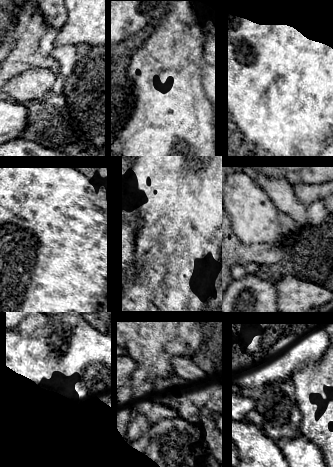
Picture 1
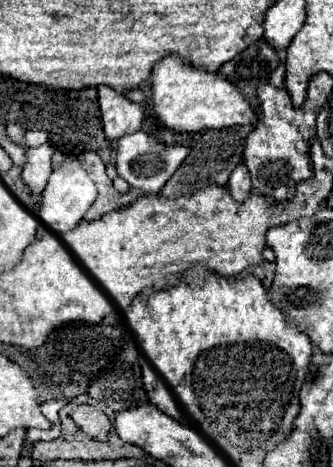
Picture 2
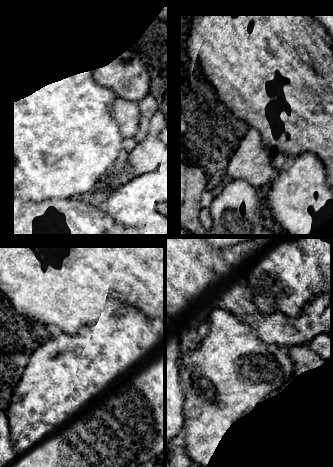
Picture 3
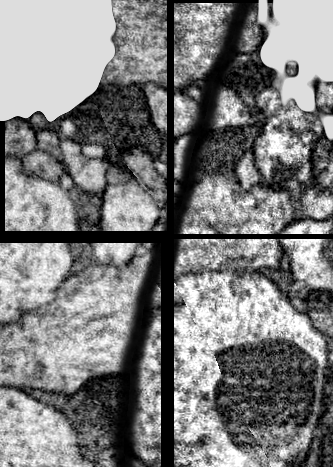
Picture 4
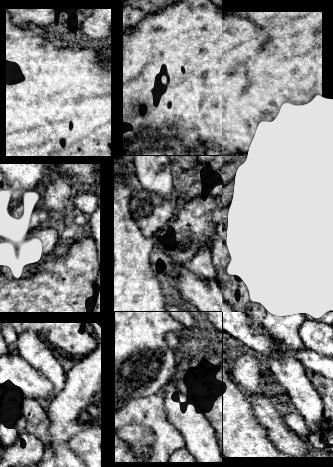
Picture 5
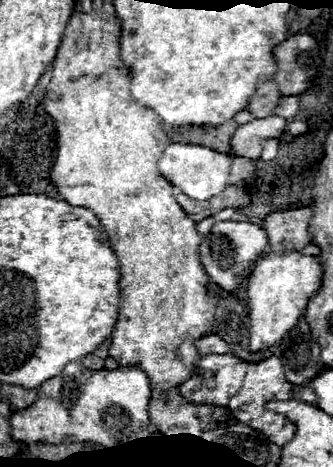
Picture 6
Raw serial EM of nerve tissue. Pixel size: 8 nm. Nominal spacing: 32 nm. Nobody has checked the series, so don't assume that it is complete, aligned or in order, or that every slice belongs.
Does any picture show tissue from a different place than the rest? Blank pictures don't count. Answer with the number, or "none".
5

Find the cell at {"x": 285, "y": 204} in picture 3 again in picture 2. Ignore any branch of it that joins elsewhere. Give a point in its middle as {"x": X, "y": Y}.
{"x": 183, "y": 99}

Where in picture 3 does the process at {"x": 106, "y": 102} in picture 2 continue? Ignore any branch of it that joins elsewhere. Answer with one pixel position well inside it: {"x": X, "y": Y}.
{"x": 252, "y": 163}

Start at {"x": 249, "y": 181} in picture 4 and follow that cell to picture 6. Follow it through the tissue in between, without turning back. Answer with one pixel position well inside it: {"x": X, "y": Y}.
{"x": 208, "y": 345}

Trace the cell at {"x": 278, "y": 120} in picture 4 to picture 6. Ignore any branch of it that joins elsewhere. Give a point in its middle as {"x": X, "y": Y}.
{"x": 248, "y": 390}

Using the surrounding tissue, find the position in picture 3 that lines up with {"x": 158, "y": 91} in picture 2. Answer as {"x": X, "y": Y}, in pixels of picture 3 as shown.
{"x": 292, "y": 176}

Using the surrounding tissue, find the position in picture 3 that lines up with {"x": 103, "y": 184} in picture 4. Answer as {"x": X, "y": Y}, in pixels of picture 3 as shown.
{"x": 153, "y": 166}

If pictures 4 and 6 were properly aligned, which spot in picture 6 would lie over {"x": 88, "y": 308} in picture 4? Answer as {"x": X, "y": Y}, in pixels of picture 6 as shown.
{"x": 127, "y": 128}

